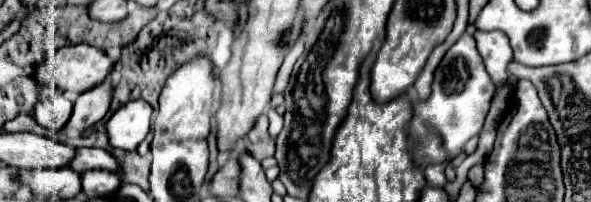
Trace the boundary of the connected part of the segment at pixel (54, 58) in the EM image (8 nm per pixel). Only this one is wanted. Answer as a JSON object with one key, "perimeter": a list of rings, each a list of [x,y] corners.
{"perimeter":[[[78,44],[78,46],[64,46],[64,48],[58,48],[56,52],[52,52],[50,56],[46,54],[42,62],[38,62],[34,66],[34,82],[36,84],[42,84],[42,88],[50,88],[50,86],[56,86],[58,90],[62,92],[86,92],[88,88],[96,86],[98,82],[102,82],[108,72],[110,72],[110,66],[112,66],[112,60],[98,48],[90,46],[90,44]]]}

